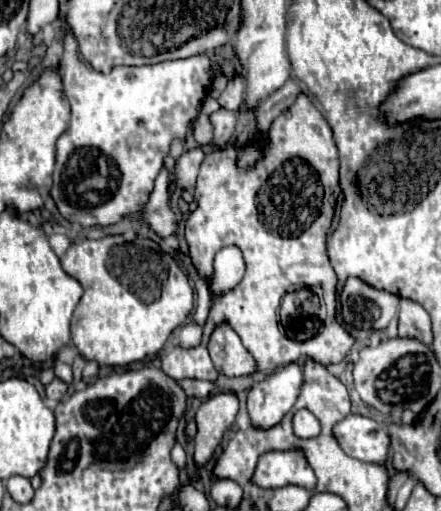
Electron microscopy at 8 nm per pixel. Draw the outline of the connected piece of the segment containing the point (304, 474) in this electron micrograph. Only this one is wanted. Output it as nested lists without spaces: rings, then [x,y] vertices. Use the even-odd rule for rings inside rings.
[[[301,448],[285,452],[267,452],[265,456],[261,456],[253,480],[261,488],[279,488],[297,484],[307,490],[313,490],[317,484],[313,468],[309,466]]]

